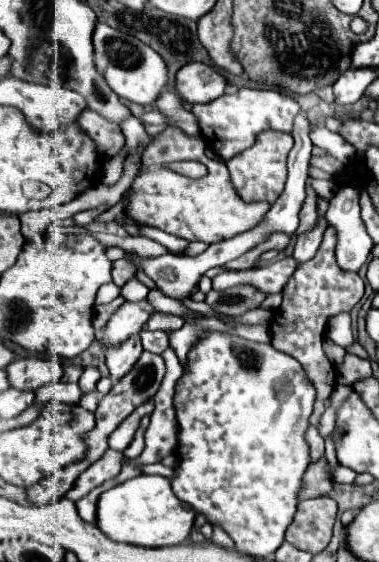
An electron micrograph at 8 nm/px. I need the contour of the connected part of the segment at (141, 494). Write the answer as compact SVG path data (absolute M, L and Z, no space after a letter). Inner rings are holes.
M136 476L110 490L98 500L98 528L114 542L126 542L136 546L174 546L188 540L194 526L196 512L182 504L172 490L170 478L164 476Z

